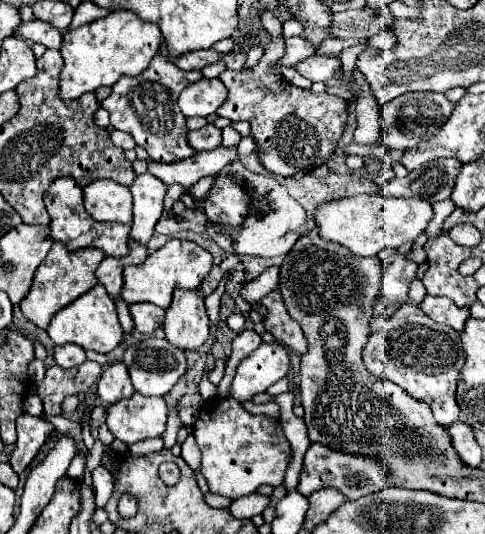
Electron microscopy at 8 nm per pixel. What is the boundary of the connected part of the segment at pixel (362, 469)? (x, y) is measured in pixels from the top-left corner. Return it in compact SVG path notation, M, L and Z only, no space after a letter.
M313 443L305 453L303 471L301 471L301 477L299 477L297 491L301 495L309 497L313 491L319 491L323 487L333 487L333 489L341 491L347 499L359 499L363 495L381 491L381 489L385 489L389 485L391 483L387 481L385 461L381 461L379 457L343 453L343 451L335 451L335 449L327 447L327 445L321 445L321 443Z

